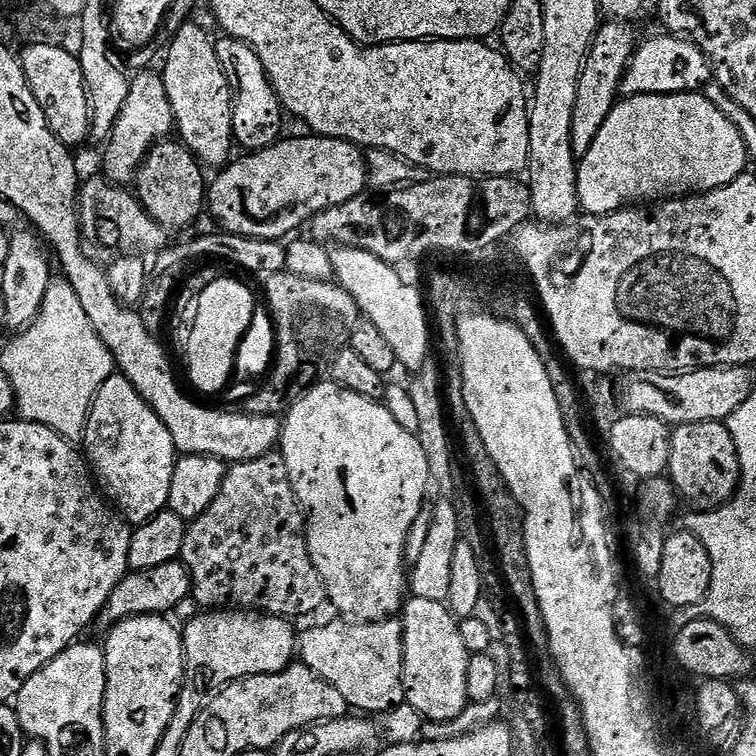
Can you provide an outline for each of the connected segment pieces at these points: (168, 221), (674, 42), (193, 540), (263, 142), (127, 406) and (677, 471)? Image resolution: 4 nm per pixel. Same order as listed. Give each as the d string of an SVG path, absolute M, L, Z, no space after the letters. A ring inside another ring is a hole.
M172 138L153 144L148 156L136 173L134 192L143 206L165 230L188 228L206 208L205 169L192 151Z
M652 36L637 47L620 83L620 96L665 96L679 92L700 92L712 80L712 67L706 54L684 36Z
M276 450L269 452L262 458L243 460L240 464L232 464L225 471L222 490L218 490L218 498L214 498L214 502L210 502L208 509L198 519L188 524L188 533L182 542L180 560L188 567L188 577L192 580L190 595L197 600L199 607L204 610L251 610L262 612L265 616L297 618L296 616L308 616L311 612L318 611L328 600L328 591L324 585L322 574L318 574L318 570L308 553L305 513L301 509L300 499L294 494L294 486L290 482L286 462Z
M231 38L216 40L218 62L232 88L232 138L244 147L245 153L261 152L281 139L280 127L286 121L286 113L274 86L262 66L262 58L246 42Z
M114 374L98 390L92 399L92 409L86 422L82 452L89 469L98 481L103 495L118 509L129 525L139 526L165 511L170 498L170 478L174 478L174 466L178 453L170 438L170 430L154 414L152 407L138 394L138 390L123 374Z
M715 420L675 425L672 428L667 475L679 499L683 503L685 500L689 509L710 512L721 504L727 504L740 487L740 459L727 423Z

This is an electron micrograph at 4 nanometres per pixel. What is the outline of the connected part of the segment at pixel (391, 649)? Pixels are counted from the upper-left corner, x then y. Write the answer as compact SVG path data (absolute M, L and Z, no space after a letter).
M335 618L329 624L324 624L321 628L308 628L301 631L298 636L298 660L305 664L310 671L318 674L342 698L346 698L349 709L360 714L383 714L399 708L405 703L404 679L402 670L404 669L404 622L400 618L389 618L387 620L373 620L368 622L349 622L344 618Z

